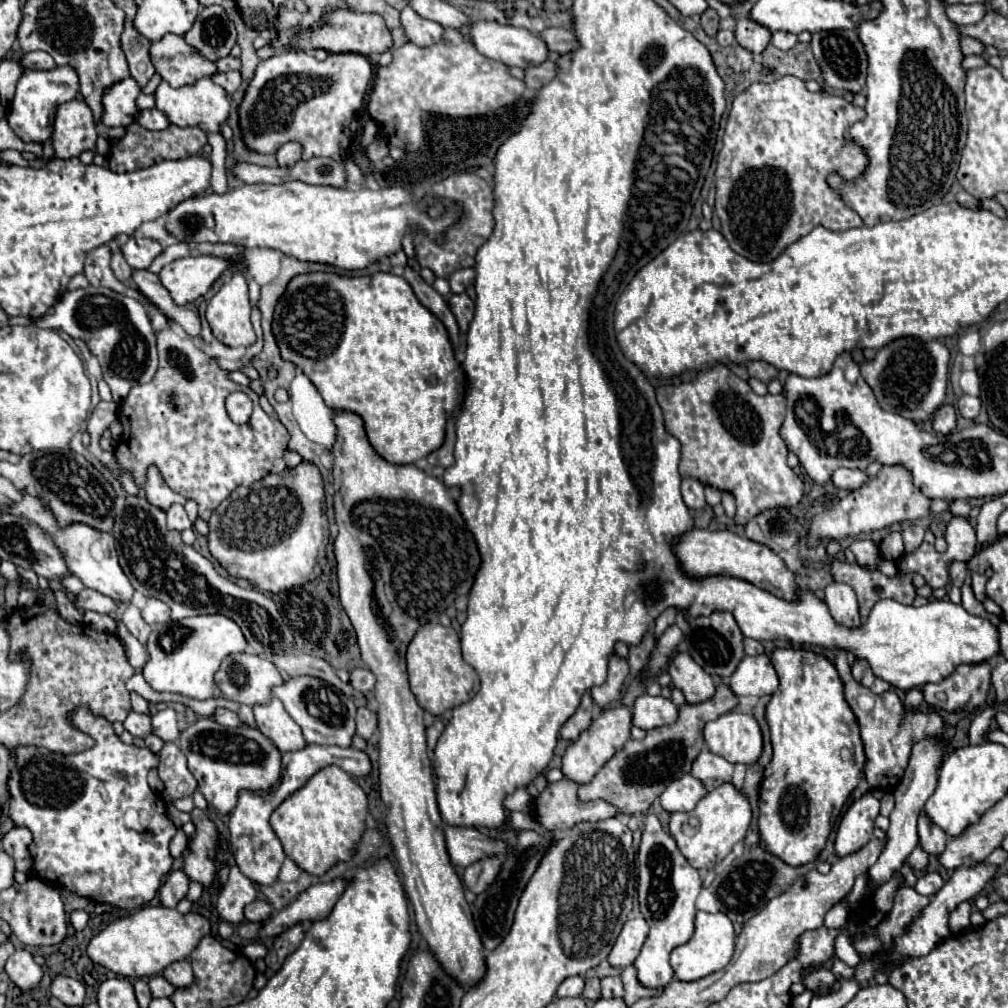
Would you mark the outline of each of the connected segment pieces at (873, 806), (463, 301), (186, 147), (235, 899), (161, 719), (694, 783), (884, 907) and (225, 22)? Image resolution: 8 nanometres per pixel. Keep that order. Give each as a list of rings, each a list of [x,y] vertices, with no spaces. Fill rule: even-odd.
[[[871,794],[855,800],[845,812],[835,840],[835,854],[839,858],[857,852],[871,840],[875,818],[879,816],[879,800]]]
[[[451,294],[449,296],[449,306],[457,318],[457,324],[461,328],[461,332],[465,334],[471,320],[473,320],[473,312],[475,312],[475,304],[467,294]]]
[[[137,122],[125,128],[125,138],[119,138],[117,142],[111,144],[111,156],[109,168],[113,172],[133,172],[137,168],[147,168],[153,166],[161,160],[179,160],[179,158],[189,158],[197,154],[205,144],[208,143],[207,135],[198,127],[180,128],[171,124],[167,130],[151,131],[145,130]]]
[[[231,866],[229,880],[217,900],[217,912],[223,920],[227,920],[231,924],[239,924],[245,920],[245,916],[243,916],[245,906],[251,904],[255,900],[255,896],[257,896],[257,892],[255,892],[253,882],[247,876],[243,876],[237,866]]]
[[[165,708],[153,716],[153,734],[163,742],[175,742],[179,738],[177,712],[173,708]]]
[[[685,774],[679,780],[667,784],[667,788],[661,794],[661,806],[667,812],[689,812],[705,796],[705,792],[707,788],[697,778]]]
[[[895,872],[895,876],[875,892],[873,902],[875,902],[875,906],[877,906],[881,912],[889,912],[889,910],[891,910],[893,894],[895,894],[895,890],[897,890],[899,882],[901,882],[901,876],[899,876],[899,872]]]
[[[213,4],[201,8],[193,28],[185,34],[185,40],[205,58],[219,60],[229,56],[231,48],[237,44],[237,30],[225,8]]]

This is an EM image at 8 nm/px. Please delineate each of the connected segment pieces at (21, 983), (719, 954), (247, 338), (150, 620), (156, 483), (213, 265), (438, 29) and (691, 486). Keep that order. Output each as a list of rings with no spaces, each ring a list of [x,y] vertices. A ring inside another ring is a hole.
[[[15,950],[15,954],[5,964],[5,972],[11,982],[21,990],[37,988],[43,978],[43,968],[33,960],[27,950]]]
[[[697,912],[695,918],[695,934],[691,936],[691,940],[687,944],[683,944],[681,948],[675,948],[671,952],[671,968],[675,972],[677,980],[683,982],[693,982],[699,978],[705,978],[721,968],[727,966],[727,962],[733,956],[733,946],[735,946],[735,932],[733,932],[733,924],[731,920],[723,914],[709,914],[709,912]]]
[[[235,272],[229,282],[209,300],[205,318],[213,330],[213,336],[231,348],[251,346],[257,336],[251,324],[251,302],[247,296],[247,280],[241,272]]]
[[[147,598],[147,606],[143,608],[143,620],[147,624],[155,624],[155,622],[169,622],[171,616],[171,608],[167,608],[167,604],[163,604],[161,600],[155,598]]]
[[[155,466],[149,468],[147,484],[145,484],[143,490],[145,490],[145,498],[147,498],[151,504],[155,504],[157,508],[163,508],[165,512],[167,512],[167,508],[171,508],[171,504],[185,504],[185,502],[187,502],[181,494],[173,492],[173,490],[165,484],[165,480],[161,478],[161,474],[159,474],[159,470],[157,470]]]
[[[243,254],[231,258],[219,256],[187,256],[167,264],[159,280],[171,292],[175,304],[189,304],[209,292],[225,270],[237,268],[243,262]]]
[[[411,6],[403,8],[401,24],[407,38],[417,46],[433,46],[443,38],[443,26],[419,16]]]
[[[683,478],[681,494],[683,494],[685,504],[687,504],[691,510],[703,510],[703,508],[707,506],[707,502],[705,502],[705,494],[703,494],[703,486],[701,486],[699,480]]]

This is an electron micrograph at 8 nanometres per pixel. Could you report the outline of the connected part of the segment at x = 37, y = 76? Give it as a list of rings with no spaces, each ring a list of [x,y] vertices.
[[[57,66],[53,70],[25,70],[21,80],[17,82],[17,92],[11,100],[7,122],[23,142],[43,144],[51,136],[51,128],[59,104],[73,100],[77,92],[79,92],[79,78],[77,72],[69,66]]]

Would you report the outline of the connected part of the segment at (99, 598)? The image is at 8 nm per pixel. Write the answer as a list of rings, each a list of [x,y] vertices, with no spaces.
[[[85,588],[81,594],[77,594],[77,606],[83,610],[99,612],[99,614],[113,614],[119,608],[115,600],[111,600],[109,596],[101,594],[101,592],[89,590],[89,588]]]

